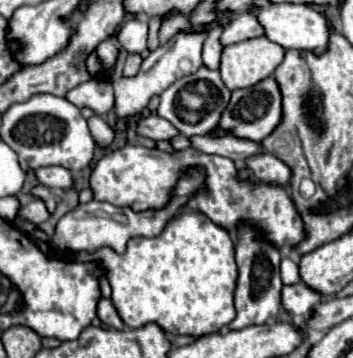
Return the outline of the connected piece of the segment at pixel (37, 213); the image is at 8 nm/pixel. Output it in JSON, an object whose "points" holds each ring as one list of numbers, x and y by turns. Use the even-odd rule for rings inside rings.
{"points":[[35,199,27,205,19,205,17,209,17,217,23,219,23,221,29,221,29,223,43,223,49,219,49,211,45,209,45,203,41,199]]}

